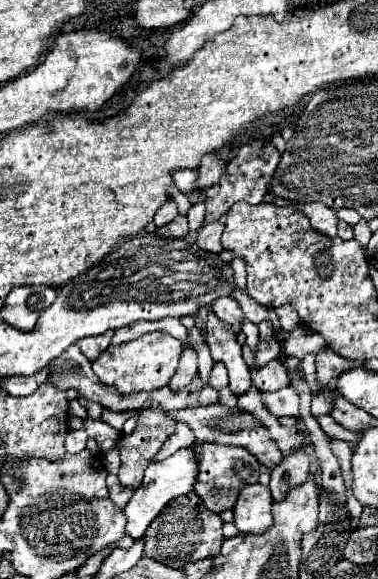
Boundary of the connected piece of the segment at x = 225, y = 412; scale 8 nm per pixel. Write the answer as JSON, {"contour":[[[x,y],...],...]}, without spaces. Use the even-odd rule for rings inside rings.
{"contour":[[[210,405],[210,407],[196,407],[196,409],[175,409],[167,411],[167,416],[175,421],[184,421],[192,427],[196,441],[210,441],[210,443],[222,443],[222,445],[240,445],[246,447],[256,459],[272,471],[276,465],[282,463],[282,453],[276,447],[276,443],[268,437],[268,431],[246,411],[234,407],[222,407],[222,405]]]}

